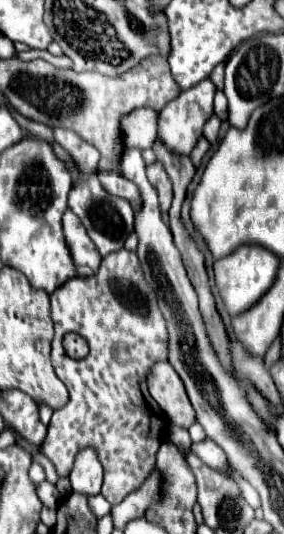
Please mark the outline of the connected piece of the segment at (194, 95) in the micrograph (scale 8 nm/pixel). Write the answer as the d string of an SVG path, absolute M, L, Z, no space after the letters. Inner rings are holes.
M203 79L199 85L181 91L179 97L175 97L173 101L169 101L163 111L159 113L159 139L175 153L179 155L187 155L191 153L193 145L197 143L197 139L203 133L203 125L205 121L213 115L213 97L215 97L215 85L211 83L211 79Z

